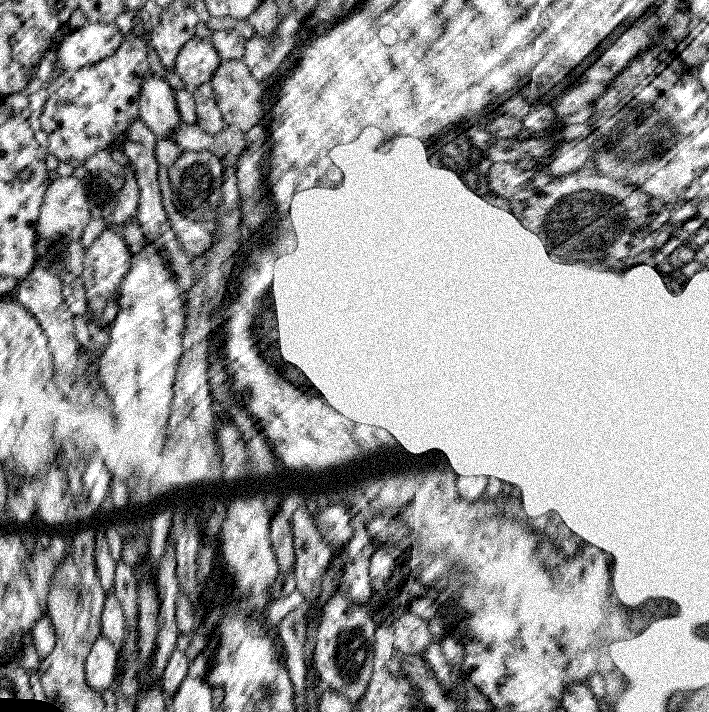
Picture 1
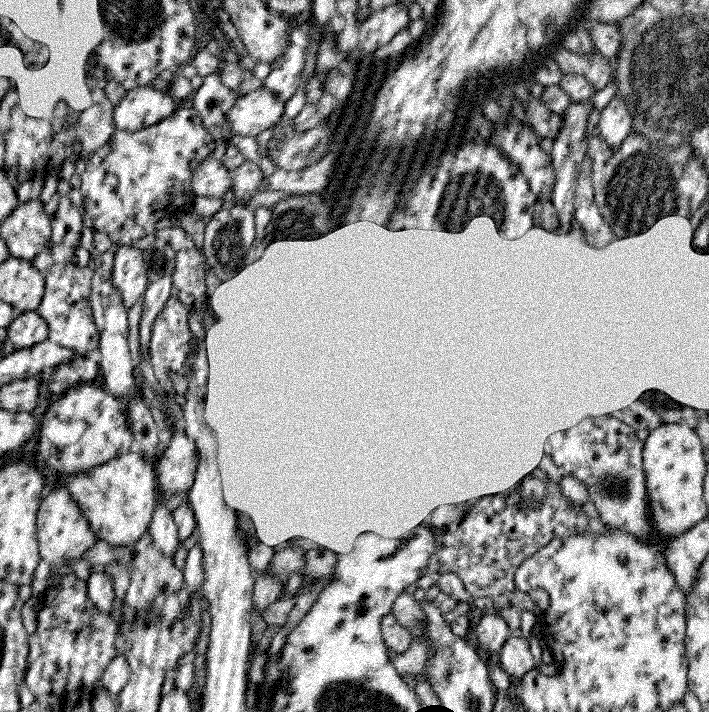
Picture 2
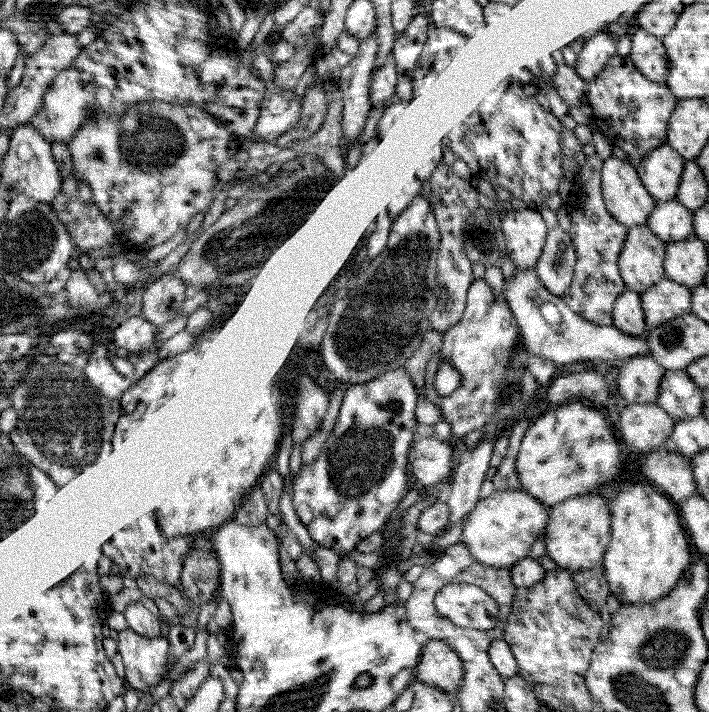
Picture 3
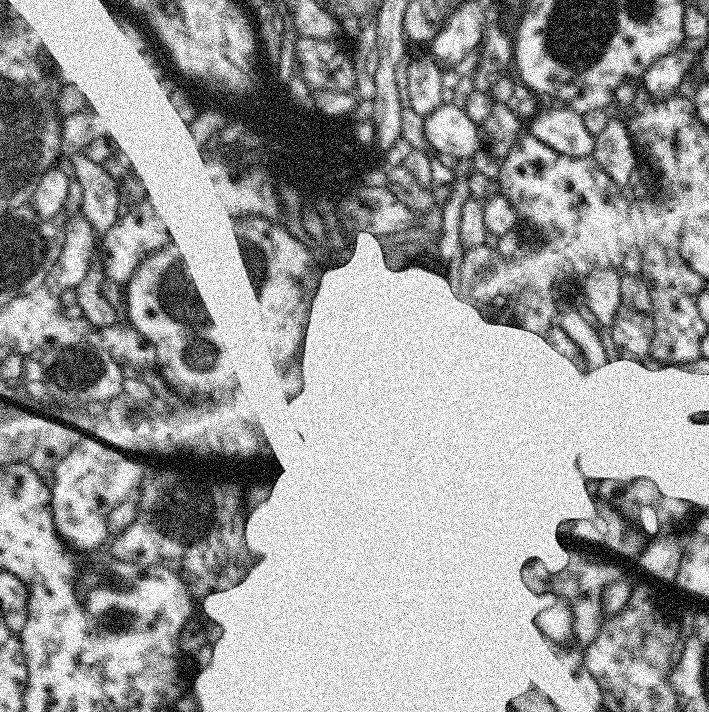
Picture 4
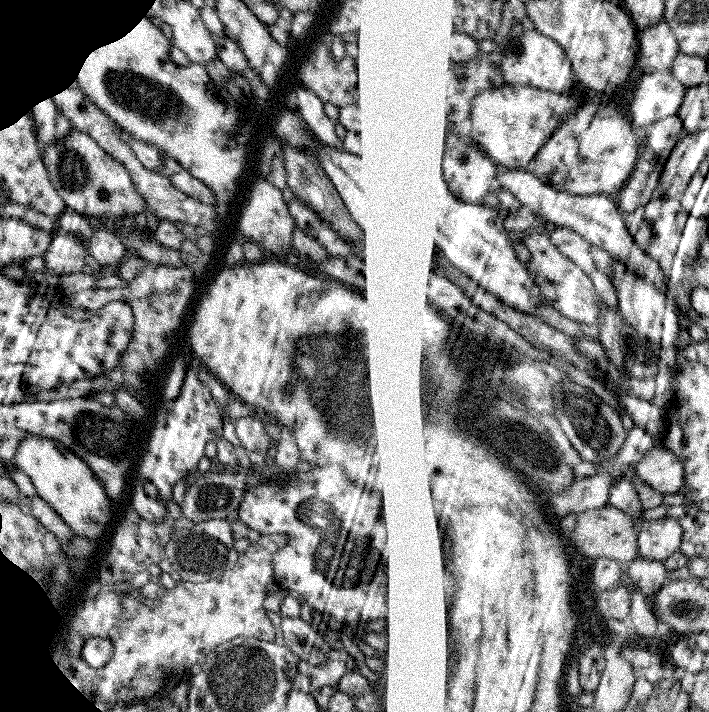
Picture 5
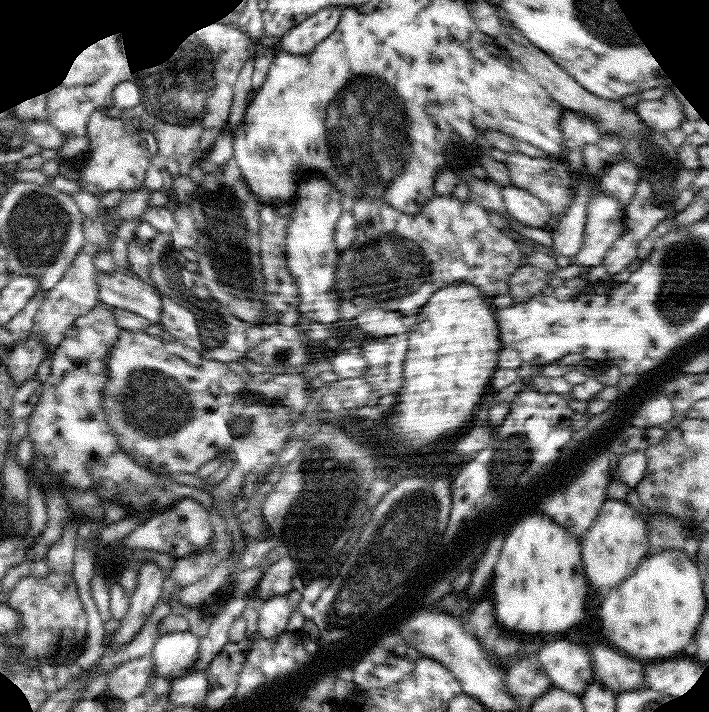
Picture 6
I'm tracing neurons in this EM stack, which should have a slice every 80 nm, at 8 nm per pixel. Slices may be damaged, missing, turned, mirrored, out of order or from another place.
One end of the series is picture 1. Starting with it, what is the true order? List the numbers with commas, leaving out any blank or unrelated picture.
1, 5, 2, 4, 6, 3

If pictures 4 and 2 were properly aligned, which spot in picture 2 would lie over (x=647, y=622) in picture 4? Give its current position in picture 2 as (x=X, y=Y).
(x=65, y=606)

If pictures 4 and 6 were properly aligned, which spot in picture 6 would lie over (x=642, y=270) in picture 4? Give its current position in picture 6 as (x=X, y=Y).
(x=355, y=692)

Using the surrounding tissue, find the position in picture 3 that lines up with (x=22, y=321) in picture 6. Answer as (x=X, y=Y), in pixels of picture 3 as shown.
(x=29, y=33)

